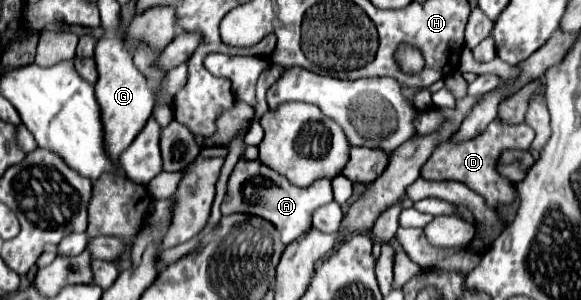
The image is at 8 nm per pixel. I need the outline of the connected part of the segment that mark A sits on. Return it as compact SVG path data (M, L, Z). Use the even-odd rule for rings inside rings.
M238 160L230 174L230 192L226 192L226 198L222 202L222 214L256 214L272 222L282 232L282 242L290 244L292 240L298 240L304 236L312 226L312 214L318 206L324 206L334 200L332 196L332 180L320 178L320 182L312 182L308 188L298 188L290 184L284 176L268 168L266 164L258 160Z

